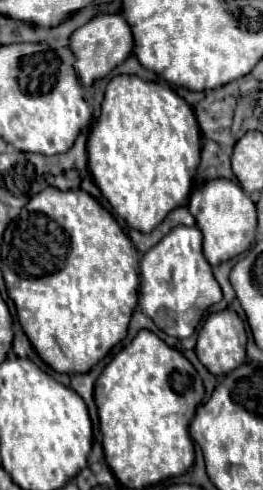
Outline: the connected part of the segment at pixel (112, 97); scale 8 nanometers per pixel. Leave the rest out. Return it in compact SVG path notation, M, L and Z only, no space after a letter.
M115 75L109 81L105 99L101 103L101 115L87 139L89 169L93 181L111 203L115 213L123 217L129 227L143 233L153 231L173 209L187 205L195 169L199 165L201 147L201 131L187 101L169 85L145 81L135 75Z

